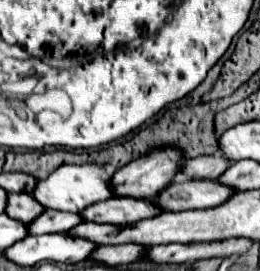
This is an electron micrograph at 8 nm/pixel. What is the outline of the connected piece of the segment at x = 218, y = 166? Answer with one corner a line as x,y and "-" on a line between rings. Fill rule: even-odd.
200,156
192,160
184,160
180,166
180,174
198,180
216,180
226,168
228,162
222,156

